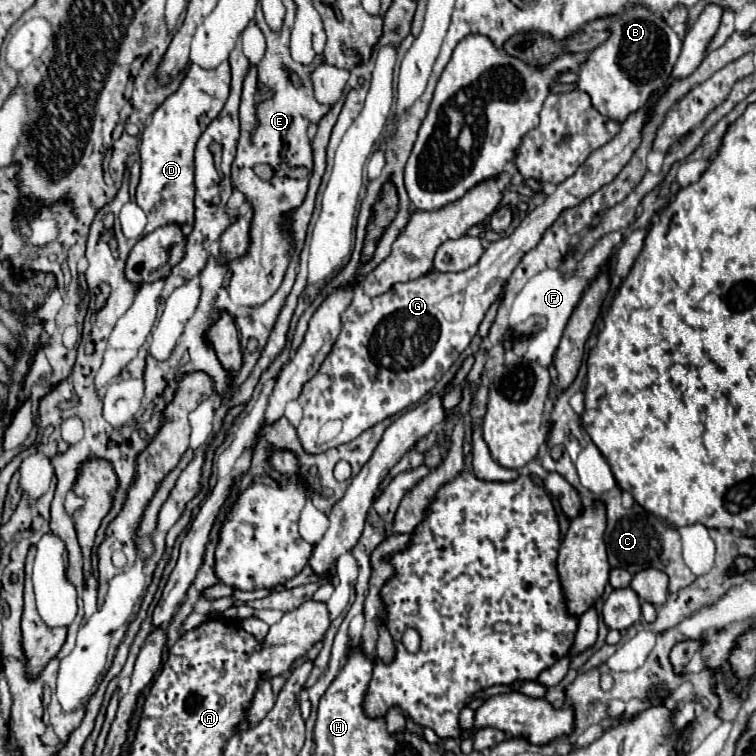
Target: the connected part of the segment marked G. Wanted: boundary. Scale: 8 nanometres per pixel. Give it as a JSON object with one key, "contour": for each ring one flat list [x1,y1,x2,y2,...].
{"contour":[[647,109,633,113,621,125,621,133,613,141,591,153,577,173,559,183,557,191,547,195,509,237,493,241,471,269,463,273,429,271,415,281,397,283,391,291,375,297,373,309,361,315,359,321,345,323,319,373,305,383,299,395,303,419,297,427,297,437,303,451,323,453,335,445,353,441,379,421,405,411,433,389,441,375,467,349,473,335,479,331,479,323,487,309,501,295,509,275,521,257,539,243,545,229,563,209,579,205,585,197,613,181,613,177,627,165,639,147,645,121]]}

